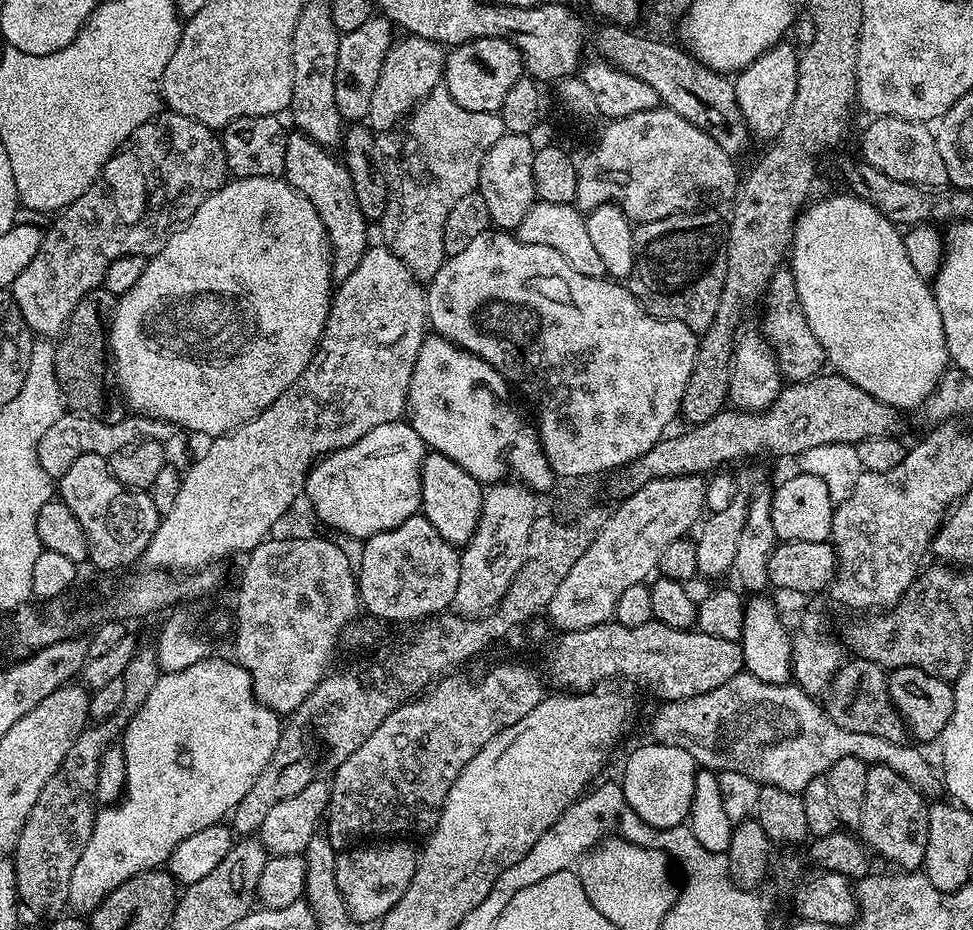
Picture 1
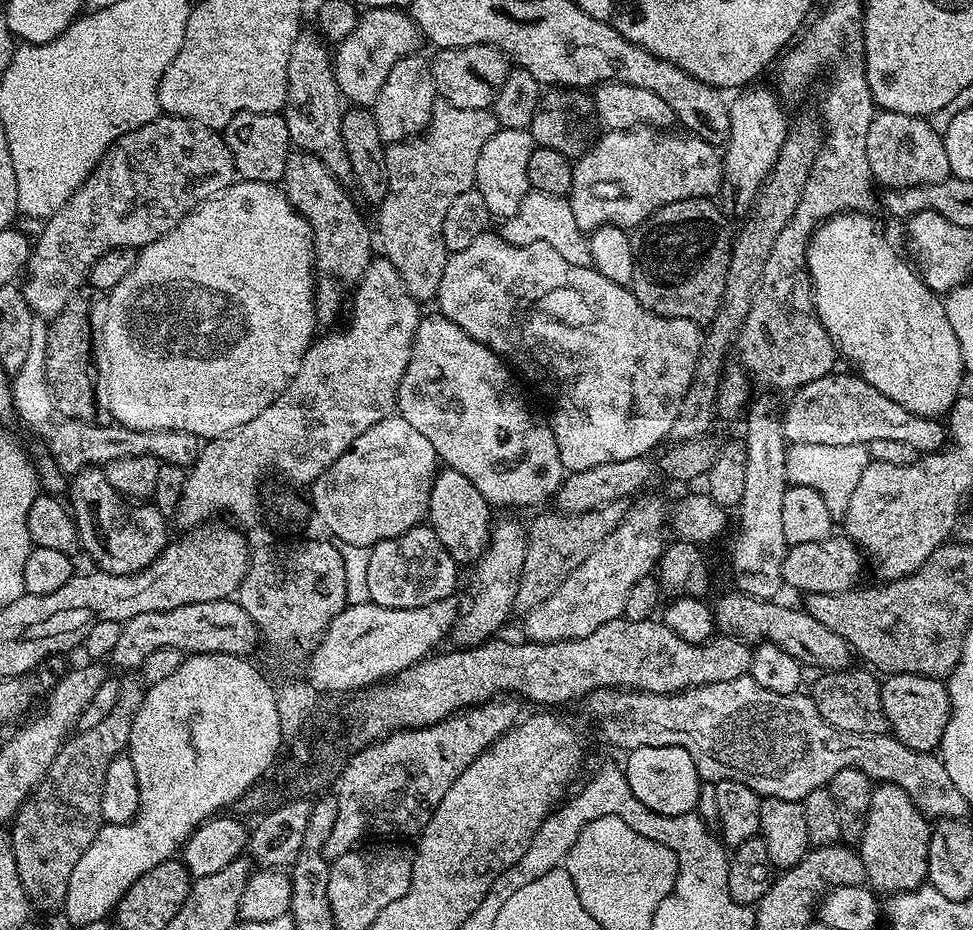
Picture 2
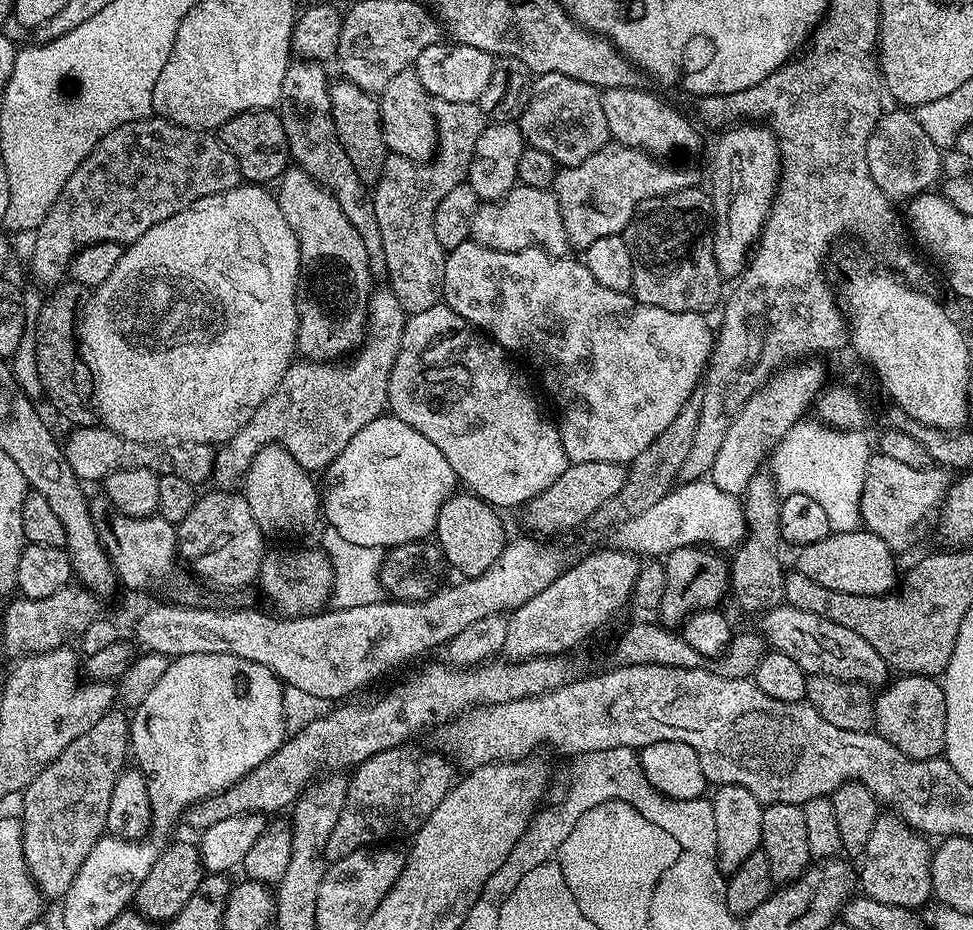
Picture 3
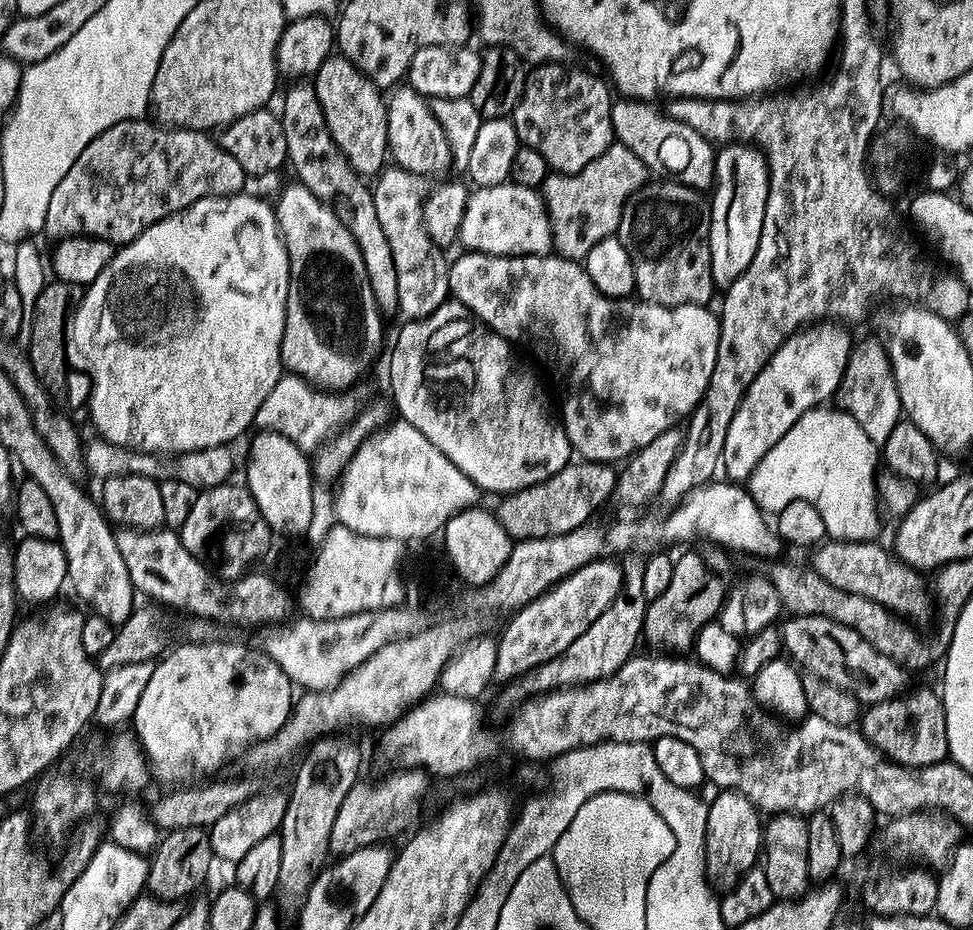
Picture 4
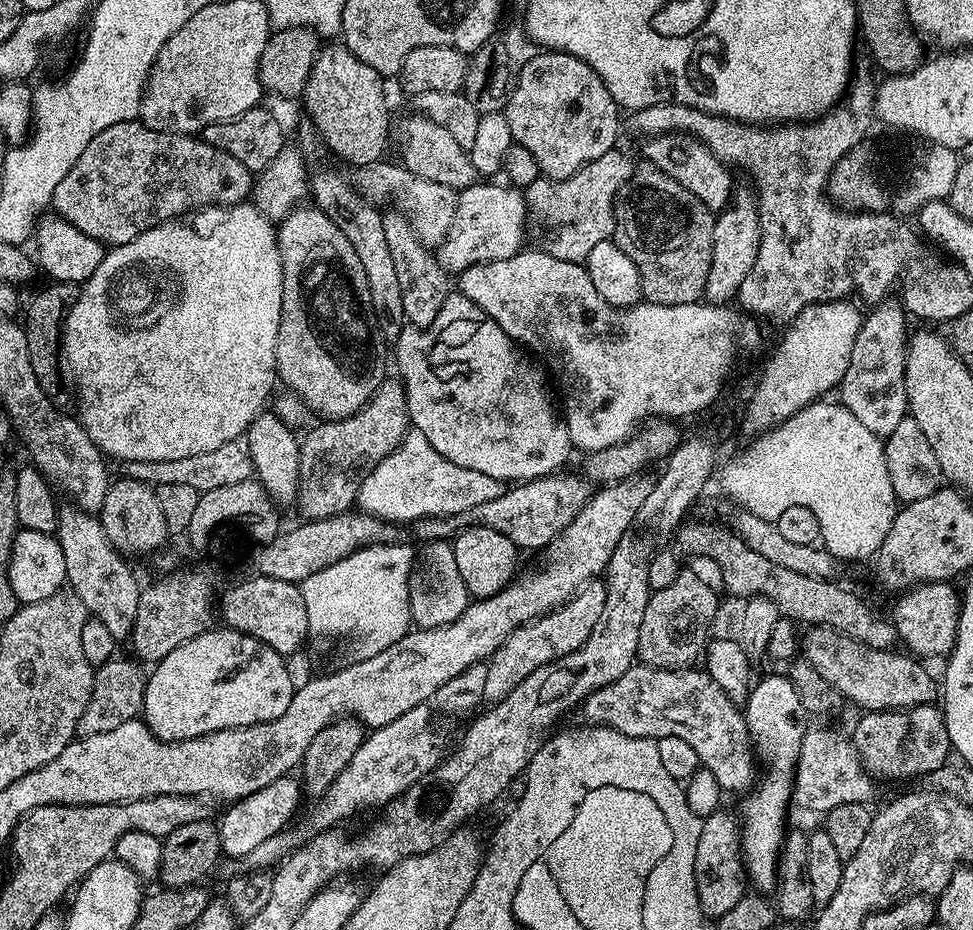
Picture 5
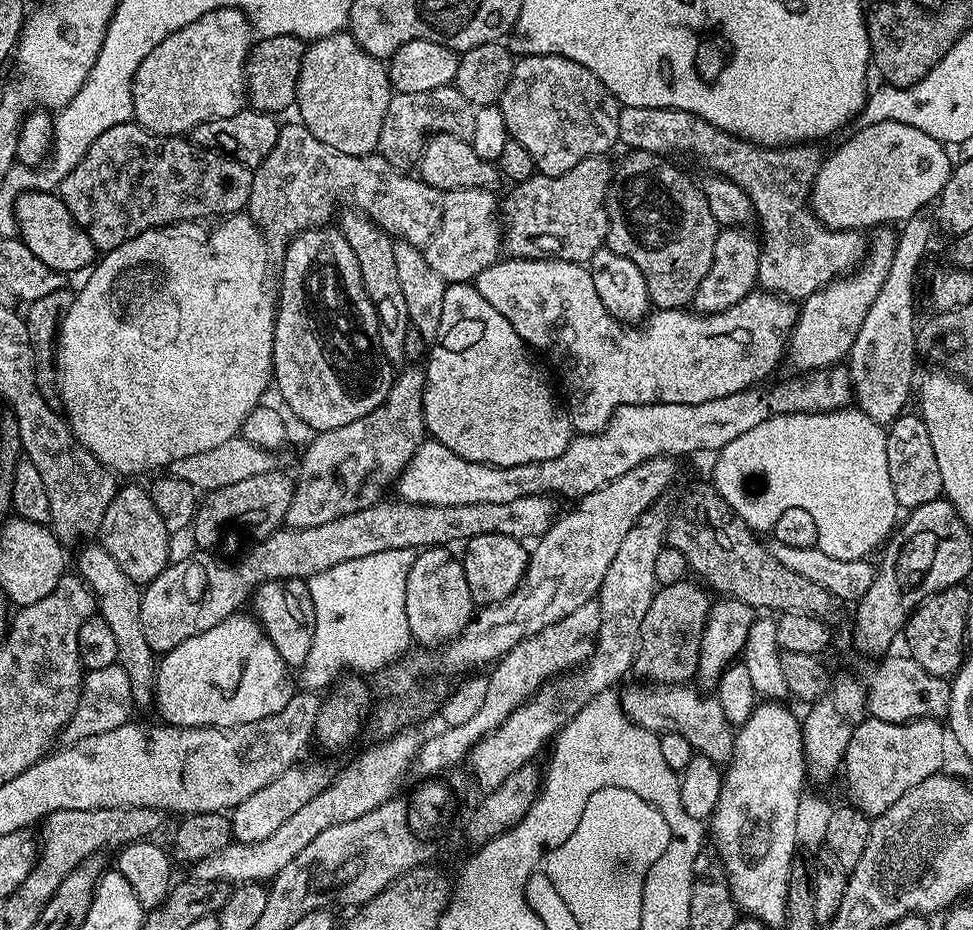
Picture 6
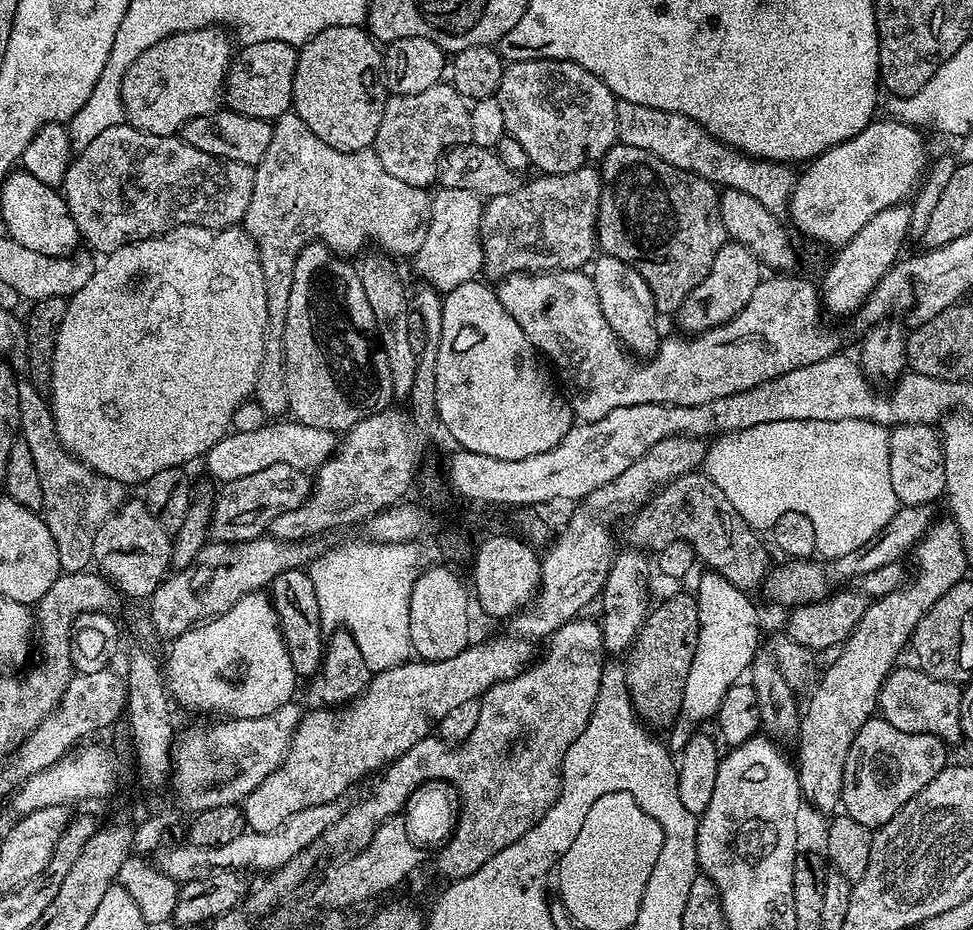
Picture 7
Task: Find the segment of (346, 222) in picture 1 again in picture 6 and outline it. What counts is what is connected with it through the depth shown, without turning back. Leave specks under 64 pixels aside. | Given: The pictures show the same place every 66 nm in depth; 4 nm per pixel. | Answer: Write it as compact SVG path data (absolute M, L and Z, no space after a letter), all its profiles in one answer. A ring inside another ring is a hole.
M321 226L309 228L289 242L282 267L272 343L272 375L284 376L280 396L302 423L313 428L313 433L347 426L381 406L394 379L393 369L380 350L378 314L374 314L374 306L366 294L362 266L358 266L350 242L339 230Z

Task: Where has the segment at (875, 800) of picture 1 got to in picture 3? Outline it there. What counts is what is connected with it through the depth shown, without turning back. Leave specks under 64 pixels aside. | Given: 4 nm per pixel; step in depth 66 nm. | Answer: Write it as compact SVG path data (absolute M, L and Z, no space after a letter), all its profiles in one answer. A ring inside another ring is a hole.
M888 810L877 816L858 864L858 884L863 895L874 898L874 902L886 902L886 906L913 910L918 910L927 900L931 901L933 849L930 844L928 848L927 842L921 833L895 812Z

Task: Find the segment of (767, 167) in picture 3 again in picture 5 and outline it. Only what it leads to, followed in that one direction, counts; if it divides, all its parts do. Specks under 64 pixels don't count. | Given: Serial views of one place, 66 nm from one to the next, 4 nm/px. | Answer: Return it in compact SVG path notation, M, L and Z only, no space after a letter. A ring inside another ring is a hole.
M737 187L727 208L716 216L714 222L714 250L710 258L710 274L706 274L703 295L707 303L724 306L737 299L746 274L750 274L754 266L754 258L758 258L759 245L760 209L756 202L756 193L751 187Z

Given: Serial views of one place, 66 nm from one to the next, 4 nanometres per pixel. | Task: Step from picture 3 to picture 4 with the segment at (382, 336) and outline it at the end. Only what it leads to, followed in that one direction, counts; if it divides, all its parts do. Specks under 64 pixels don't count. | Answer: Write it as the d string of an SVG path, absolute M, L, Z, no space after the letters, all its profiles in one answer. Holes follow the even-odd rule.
M291 374L281 375L279 382L266 394L266 402L258 406L254 424L257 429L276 431L294 442L301 451L312 454L325 440L331 439L341 428L347 427L362 409L362 401L355 391L326 392Z

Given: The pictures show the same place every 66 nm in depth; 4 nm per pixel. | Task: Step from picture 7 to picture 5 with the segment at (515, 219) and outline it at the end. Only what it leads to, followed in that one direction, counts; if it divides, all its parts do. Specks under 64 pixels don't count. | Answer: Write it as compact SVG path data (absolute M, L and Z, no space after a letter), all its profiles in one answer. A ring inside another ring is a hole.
M619 147L610 149L602 158L594 158L582 170L565 180L535 180L526 190L526 203L531 227L544 239L542 250L554 258L575 264L587 261L598 242L613 239L616 231L614 202L616 191L630 178L634 167Z

